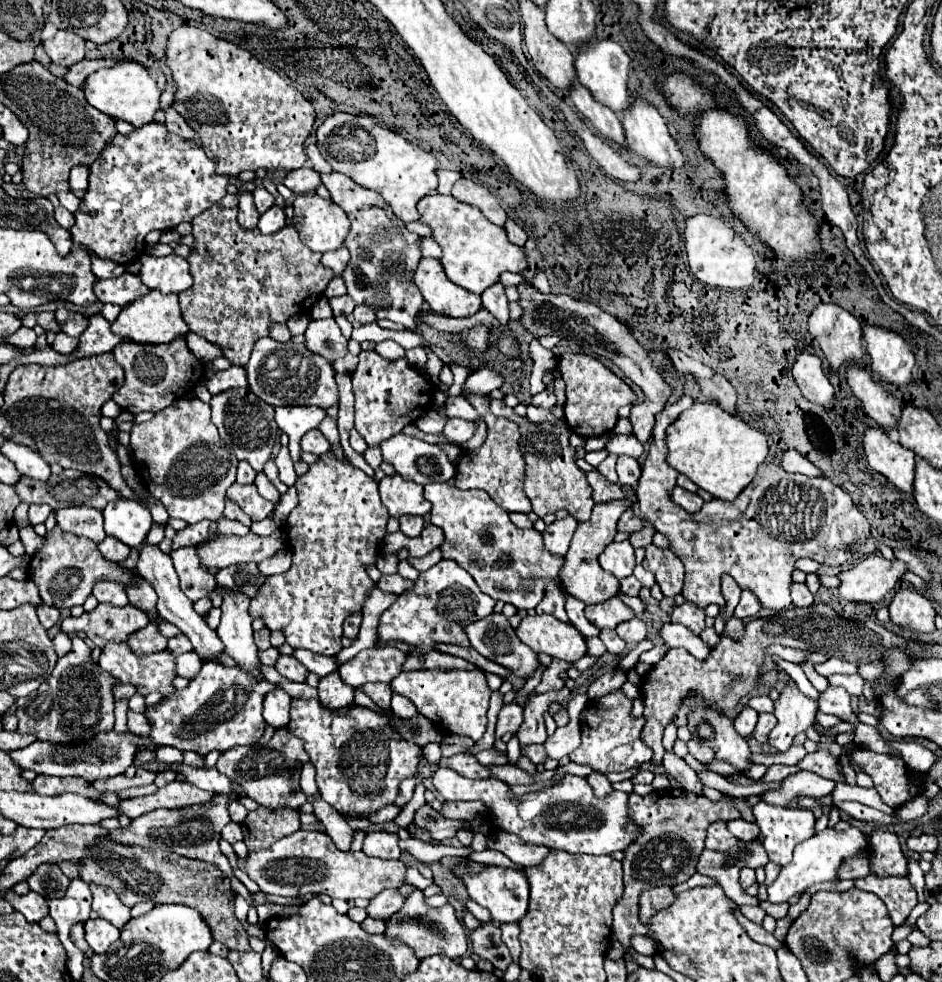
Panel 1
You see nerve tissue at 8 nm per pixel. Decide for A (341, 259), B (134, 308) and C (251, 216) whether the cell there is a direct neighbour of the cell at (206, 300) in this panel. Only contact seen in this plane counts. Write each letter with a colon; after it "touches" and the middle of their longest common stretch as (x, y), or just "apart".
A: touches (326, 266)
B: touches (182, 312)
C: touches (237, 215)

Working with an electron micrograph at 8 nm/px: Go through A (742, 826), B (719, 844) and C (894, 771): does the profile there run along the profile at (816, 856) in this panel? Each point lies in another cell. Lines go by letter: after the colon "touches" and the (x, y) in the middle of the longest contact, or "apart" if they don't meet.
A: apart
B: apart
C: apart

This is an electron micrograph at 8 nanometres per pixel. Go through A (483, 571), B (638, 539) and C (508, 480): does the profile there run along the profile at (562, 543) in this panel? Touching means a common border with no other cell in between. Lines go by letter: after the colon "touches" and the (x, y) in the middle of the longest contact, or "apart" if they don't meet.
A: touches (549, 550)
B: apart
C: apart

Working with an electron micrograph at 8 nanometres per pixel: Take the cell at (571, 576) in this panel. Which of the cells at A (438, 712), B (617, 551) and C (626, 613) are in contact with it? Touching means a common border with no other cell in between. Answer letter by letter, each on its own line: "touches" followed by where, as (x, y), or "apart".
A: apart
B: touches (601, 566)
C: touches (600, 602)

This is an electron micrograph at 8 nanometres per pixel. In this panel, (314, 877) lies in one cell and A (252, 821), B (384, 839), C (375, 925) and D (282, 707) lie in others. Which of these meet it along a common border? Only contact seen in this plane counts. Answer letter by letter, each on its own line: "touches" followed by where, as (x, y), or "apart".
A: touches (275, 841)
B: touches (377, 857)
C: apart
D: apart

